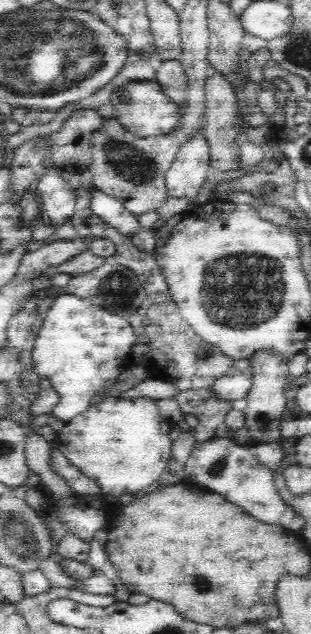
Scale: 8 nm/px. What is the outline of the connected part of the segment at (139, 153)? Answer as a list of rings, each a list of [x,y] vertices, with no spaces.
[[[106,114],[102,126],[92,134],[90,146],[92,164],[88,170],[92,174],[92,182],[100,192],[122,200],[124,208],[136,218],[144,212],[156,212],[168,200],[166,174],[172,168],[182,146],[178,132],[166,136],[136,138],[114,118],[114,114]]]

